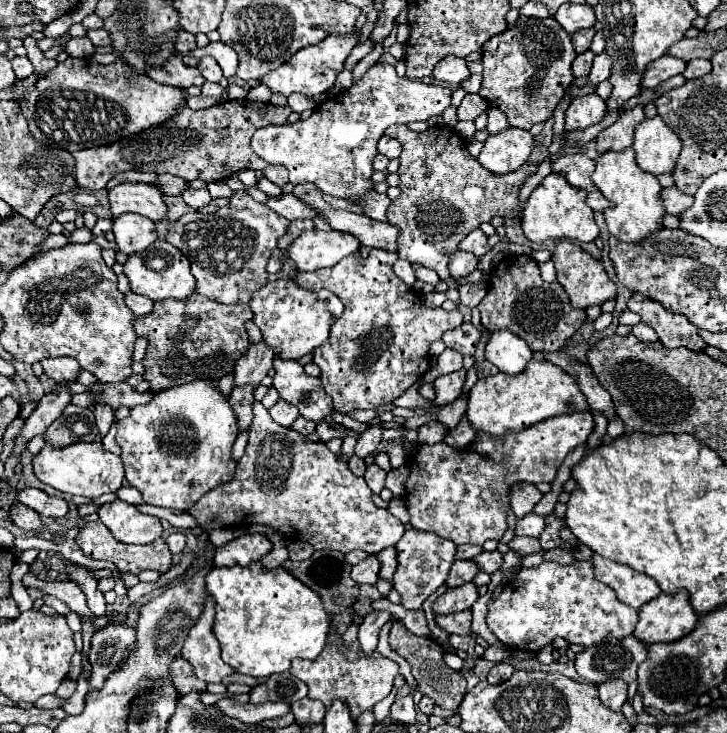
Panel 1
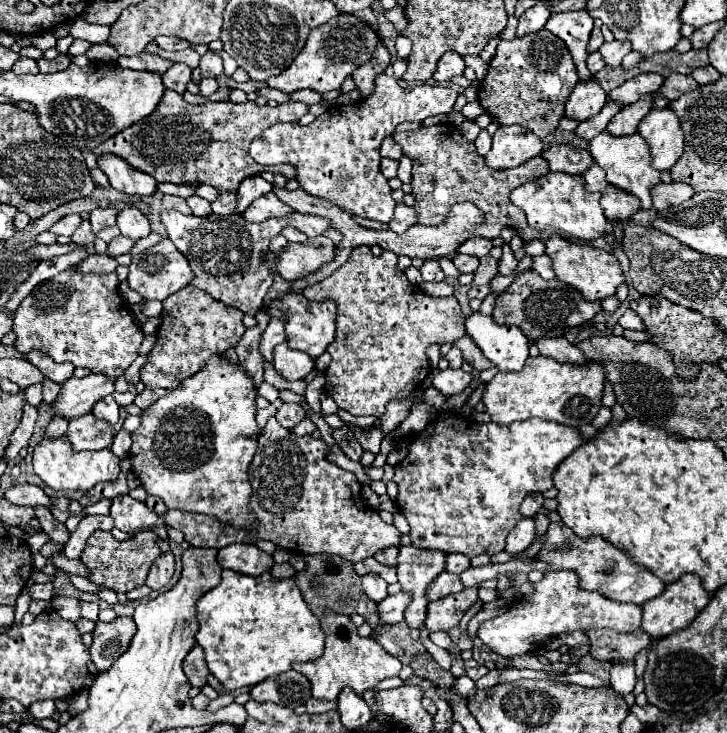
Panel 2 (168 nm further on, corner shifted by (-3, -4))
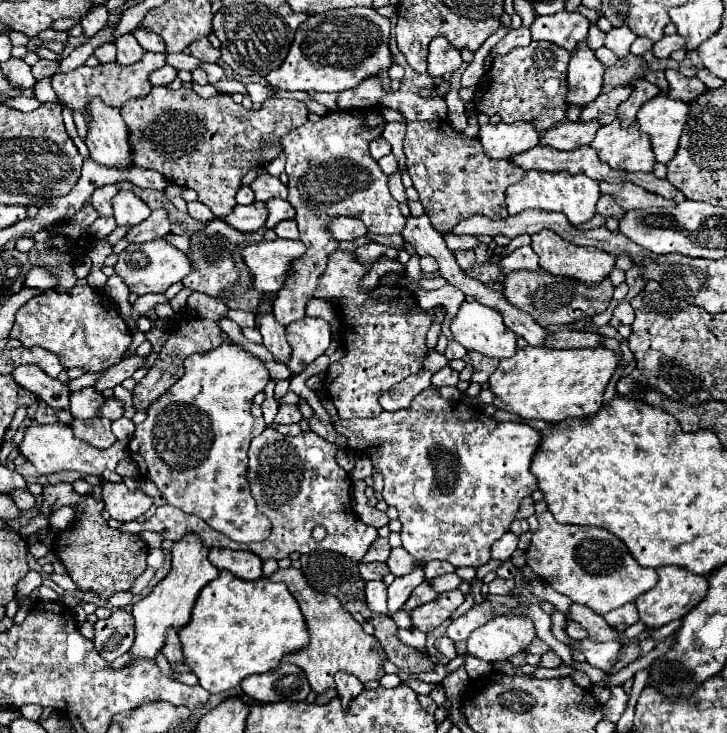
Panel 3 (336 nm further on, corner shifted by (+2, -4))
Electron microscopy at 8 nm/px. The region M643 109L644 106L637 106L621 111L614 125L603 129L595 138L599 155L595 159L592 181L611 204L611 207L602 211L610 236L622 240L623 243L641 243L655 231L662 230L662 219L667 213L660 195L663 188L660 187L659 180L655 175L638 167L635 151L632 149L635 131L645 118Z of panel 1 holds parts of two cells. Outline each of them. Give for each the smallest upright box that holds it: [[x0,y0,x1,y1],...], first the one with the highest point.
[[595,106,645,153],[592,146,667,243]]

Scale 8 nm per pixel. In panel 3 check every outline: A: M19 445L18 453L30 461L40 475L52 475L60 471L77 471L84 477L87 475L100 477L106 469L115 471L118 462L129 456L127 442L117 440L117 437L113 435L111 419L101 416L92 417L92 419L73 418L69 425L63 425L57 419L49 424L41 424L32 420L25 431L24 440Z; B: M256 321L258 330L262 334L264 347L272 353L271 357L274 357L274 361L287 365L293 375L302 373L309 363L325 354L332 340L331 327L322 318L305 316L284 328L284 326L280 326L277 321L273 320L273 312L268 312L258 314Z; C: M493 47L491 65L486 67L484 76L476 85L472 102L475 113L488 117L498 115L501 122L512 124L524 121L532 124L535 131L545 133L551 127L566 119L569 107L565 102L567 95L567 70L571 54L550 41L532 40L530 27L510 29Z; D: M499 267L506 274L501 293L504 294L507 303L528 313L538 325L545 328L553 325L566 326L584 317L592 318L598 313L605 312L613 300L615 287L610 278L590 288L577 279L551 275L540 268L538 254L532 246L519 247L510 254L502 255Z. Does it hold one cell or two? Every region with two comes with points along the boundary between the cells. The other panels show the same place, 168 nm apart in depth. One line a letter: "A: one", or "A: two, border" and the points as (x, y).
A: two, border (69, 425), (72, 434), (76, 438), (82, 439), (98, 448), (105, 448), (117, 440)
B: two, border (285, 328), (285, 339), (291, 349), (287, 364)
C: two, border (533, 40), (524, 46), (512, 47), (505, 53), (497, 53), (492, 59)
D: two, border (540, 269), (516, 269), (510, 270), (507, 274)

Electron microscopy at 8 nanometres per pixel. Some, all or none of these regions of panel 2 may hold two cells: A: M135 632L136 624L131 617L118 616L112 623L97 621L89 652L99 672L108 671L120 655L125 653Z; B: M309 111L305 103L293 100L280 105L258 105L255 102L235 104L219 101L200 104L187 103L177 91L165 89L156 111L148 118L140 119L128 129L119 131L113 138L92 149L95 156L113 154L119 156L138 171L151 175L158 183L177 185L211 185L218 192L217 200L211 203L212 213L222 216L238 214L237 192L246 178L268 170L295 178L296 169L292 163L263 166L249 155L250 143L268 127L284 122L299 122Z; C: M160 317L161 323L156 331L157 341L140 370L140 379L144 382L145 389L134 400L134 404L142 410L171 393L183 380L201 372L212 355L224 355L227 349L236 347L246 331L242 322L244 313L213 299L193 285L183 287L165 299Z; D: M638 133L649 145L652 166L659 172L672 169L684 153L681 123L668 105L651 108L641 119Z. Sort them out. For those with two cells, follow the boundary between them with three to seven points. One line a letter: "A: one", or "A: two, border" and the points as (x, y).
A: one
B: one
C: one
D: one

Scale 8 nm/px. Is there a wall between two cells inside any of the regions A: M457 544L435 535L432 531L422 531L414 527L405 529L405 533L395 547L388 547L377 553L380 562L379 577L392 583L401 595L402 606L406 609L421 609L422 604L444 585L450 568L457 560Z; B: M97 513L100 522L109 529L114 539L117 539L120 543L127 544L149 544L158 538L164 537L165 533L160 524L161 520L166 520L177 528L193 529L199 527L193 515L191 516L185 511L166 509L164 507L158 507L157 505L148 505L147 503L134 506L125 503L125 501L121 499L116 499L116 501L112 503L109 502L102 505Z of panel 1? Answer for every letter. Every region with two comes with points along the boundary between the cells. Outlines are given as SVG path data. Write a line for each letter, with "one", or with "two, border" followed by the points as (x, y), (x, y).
A: two, border (395, 547), (396, 568), (393, 573), (393, 583)
B: two, border (134, 506), (141, 512), (156, 516), (160, 520)

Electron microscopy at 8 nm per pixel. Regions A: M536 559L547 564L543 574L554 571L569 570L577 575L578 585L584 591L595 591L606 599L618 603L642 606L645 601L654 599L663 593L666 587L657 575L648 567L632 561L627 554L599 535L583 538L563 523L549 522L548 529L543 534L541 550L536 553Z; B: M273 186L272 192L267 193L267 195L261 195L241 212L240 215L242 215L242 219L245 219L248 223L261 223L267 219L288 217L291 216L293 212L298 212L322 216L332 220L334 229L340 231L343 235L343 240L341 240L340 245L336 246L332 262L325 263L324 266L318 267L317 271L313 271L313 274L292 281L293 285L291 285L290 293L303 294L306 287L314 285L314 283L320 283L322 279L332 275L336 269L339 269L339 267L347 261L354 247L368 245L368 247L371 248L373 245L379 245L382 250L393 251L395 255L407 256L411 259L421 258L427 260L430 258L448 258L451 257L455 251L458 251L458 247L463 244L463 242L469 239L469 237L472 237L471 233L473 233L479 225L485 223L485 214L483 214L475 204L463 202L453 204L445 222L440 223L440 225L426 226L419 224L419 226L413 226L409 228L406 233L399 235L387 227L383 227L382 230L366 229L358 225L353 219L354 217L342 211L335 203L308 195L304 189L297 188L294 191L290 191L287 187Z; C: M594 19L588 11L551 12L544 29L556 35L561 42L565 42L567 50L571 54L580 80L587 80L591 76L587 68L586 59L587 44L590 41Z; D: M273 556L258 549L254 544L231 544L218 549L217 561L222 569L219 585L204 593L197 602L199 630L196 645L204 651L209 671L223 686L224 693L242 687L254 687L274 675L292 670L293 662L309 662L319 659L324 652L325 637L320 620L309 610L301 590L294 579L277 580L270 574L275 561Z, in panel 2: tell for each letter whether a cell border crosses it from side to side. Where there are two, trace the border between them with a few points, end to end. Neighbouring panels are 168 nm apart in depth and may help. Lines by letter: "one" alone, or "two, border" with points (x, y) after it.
A: one
B: two, border (271, 192), (283, 201), (294, 211)
C: one
D: two, border (224, 570), (228, 568), (253, 576), (257, 576), (265, 571), (269, 572)

